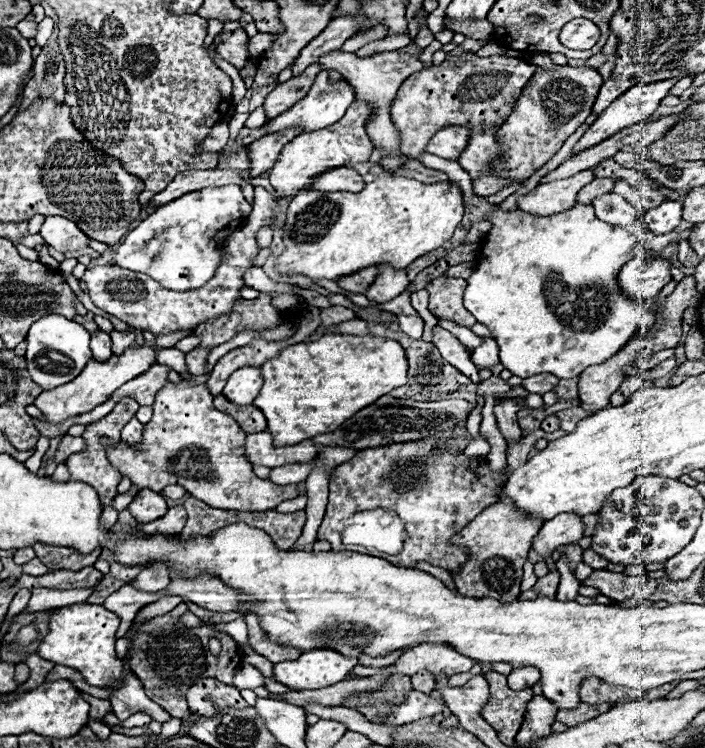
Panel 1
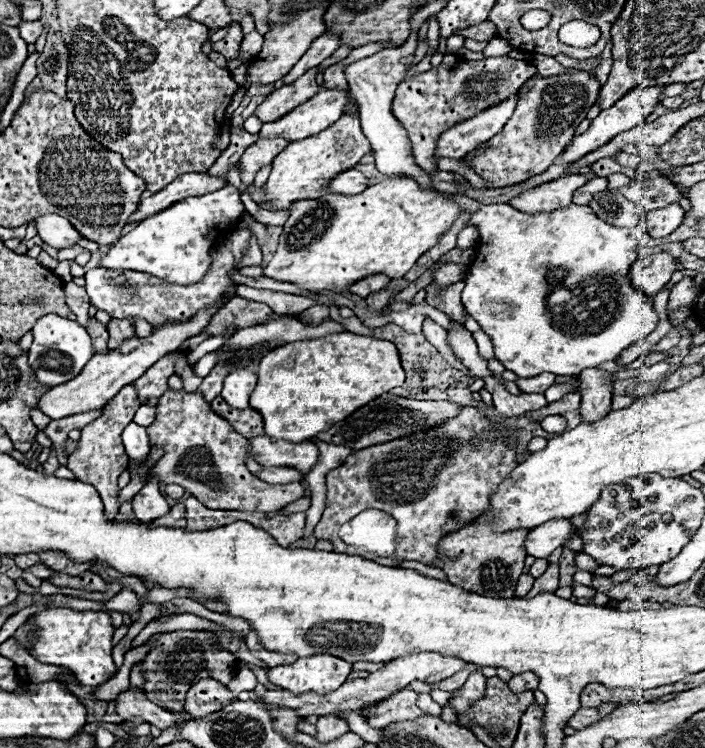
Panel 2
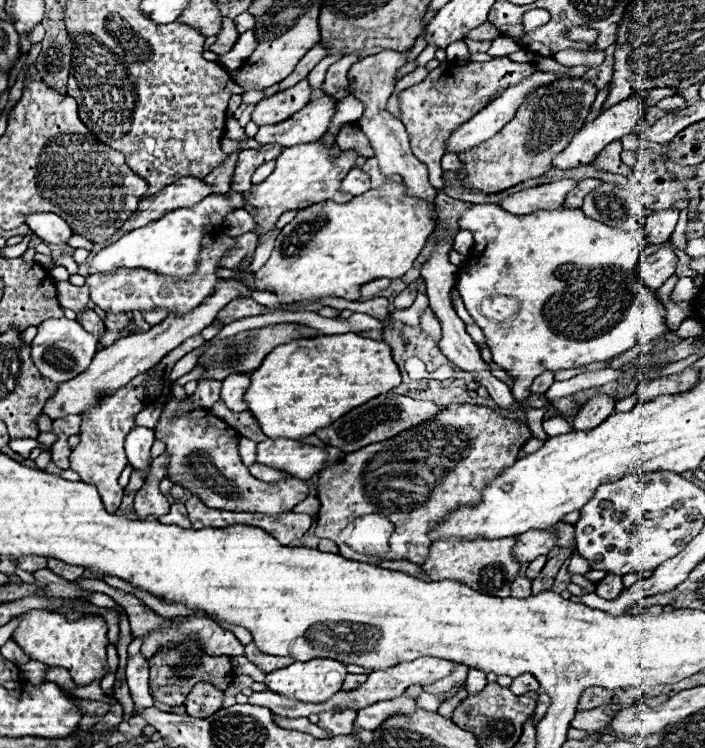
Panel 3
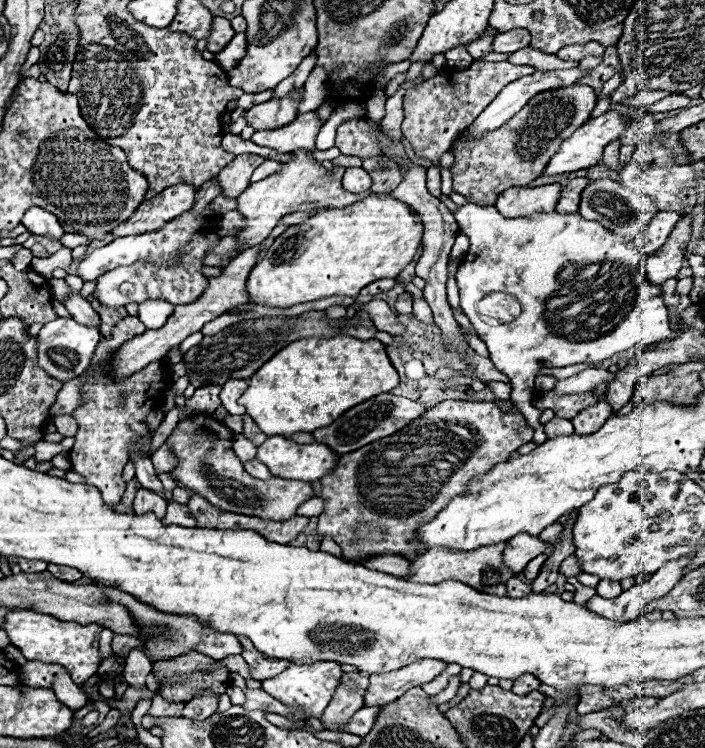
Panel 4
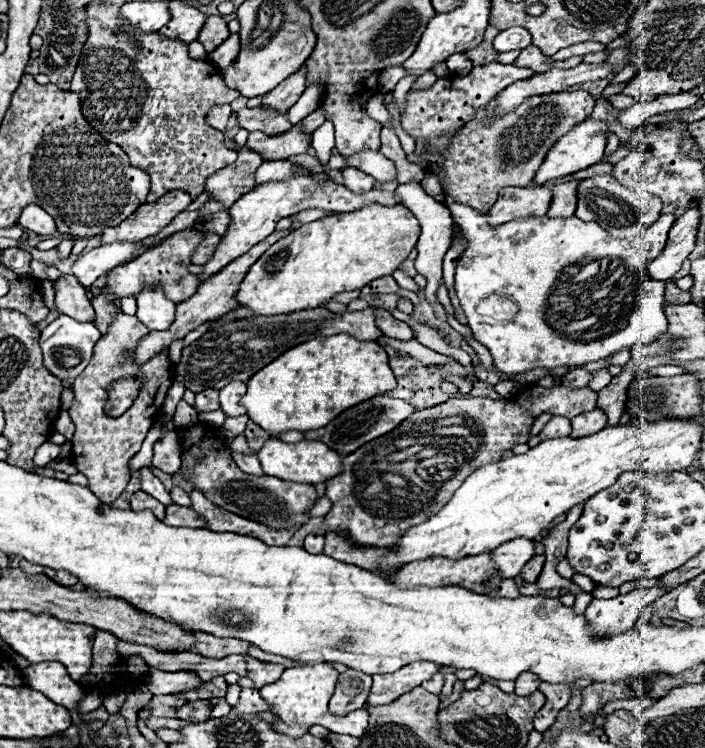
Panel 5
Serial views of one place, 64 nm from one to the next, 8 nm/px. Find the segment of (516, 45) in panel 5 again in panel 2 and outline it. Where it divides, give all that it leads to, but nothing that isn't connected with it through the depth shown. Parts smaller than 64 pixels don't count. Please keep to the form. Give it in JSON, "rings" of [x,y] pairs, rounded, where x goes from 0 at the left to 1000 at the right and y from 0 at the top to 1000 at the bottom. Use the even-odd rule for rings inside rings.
{"rings":[[[698,51],[684,72],[687,75],[712,75],[712,72],[723,72],[726,67],[729,67],[729,61],[721,53],[715,53],[715,51]]]}

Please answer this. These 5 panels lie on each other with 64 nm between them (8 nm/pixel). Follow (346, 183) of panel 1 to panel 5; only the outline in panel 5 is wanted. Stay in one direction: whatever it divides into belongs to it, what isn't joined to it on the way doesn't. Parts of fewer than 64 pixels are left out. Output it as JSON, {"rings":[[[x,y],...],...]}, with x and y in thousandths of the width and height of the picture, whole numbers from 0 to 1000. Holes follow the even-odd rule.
{"rings":[[[491,225],[485,227],[488,233],[488,241],[491,241],[491,251],[505,257],[505,259],[516,259],[516,257],[525,257],[533,251],[533,241],[511,227],[502,227],[502,225]]]}

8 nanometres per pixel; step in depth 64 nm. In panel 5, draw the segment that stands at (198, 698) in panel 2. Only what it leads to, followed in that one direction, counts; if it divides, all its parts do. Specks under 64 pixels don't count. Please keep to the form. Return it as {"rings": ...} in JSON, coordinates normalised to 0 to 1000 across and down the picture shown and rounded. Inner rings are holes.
{"rings":[[[281,936],[281,939],[267,939],[252,947],[250,952],[252,963],[272,963],[272,965],[289,965],[298,960],[298,944],[295,936]]]}

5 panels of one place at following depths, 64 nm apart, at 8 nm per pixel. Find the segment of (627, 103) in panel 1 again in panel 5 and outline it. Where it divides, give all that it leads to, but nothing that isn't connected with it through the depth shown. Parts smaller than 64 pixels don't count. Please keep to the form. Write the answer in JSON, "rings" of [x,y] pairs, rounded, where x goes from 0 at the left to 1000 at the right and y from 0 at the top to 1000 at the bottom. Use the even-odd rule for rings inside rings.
{"rings":[[[828,160],[826,166],[817,166],[817,171],[811,171],[806,179],[800,179],[786,195],[783,203],[777,203],[777,209],[772,211],[772,217],[766,219],[755,246],[757,249],[772,249],[780,241],[789,238],[800,238],[806,233],[823,230],[840,219],[848,219],[857,209],[857,195],[860,195],[860,176],[862,176],[862,166],[851,163],[851,160]]]}

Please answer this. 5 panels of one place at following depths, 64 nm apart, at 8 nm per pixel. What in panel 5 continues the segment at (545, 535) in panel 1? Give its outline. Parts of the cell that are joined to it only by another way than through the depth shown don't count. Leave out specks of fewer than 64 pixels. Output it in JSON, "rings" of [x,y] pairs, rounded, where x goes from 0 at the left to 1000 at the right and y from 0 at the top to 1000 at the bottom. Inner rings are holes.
{"rings":[[[732,719],[706,730],[698,738],[698,749],[715,773],[732,773],[743,754],[757,743],[757,722]]]}

